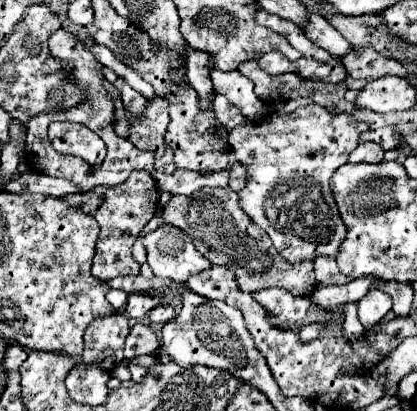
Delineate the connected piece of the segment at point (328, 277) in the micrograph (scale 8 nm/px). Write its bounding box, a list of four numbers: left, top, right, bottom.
[314,257,351,285]

